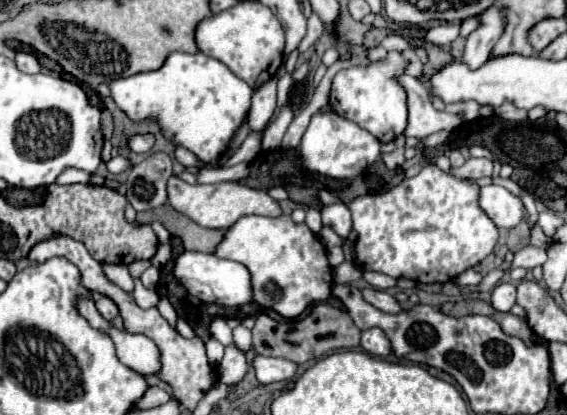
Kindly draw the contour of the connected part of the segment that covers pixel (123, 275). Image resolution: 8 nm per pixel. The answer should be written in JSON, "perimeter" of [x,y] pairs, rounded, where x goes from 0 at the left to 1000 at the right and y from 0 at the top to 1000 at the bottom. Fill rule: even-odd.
{"perimeter":[[[185,636],[182,651],[185,651],[189,670],[199,684],[206,684],[213,699],[220,699],[228,708],[235,704],[235,670],[231,670],[231,660],[224,651],[224,636]]]}

